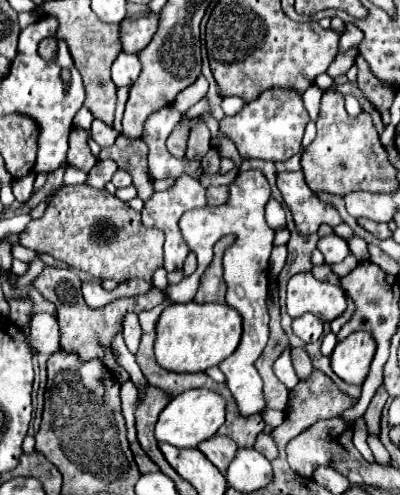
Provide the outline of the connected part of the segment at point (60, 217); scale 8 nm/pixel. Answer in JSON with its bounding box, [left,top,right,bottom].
[18,185,164,281]

